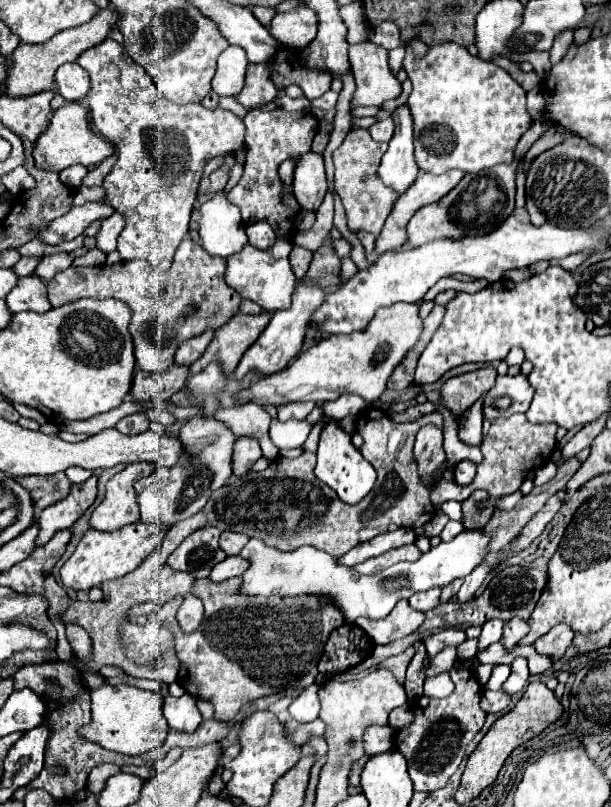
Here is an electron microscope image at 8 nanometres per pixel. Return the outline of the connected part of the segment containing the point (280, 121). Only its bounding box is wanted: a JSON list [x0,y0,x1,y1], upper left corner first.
[228,108,318,238]

